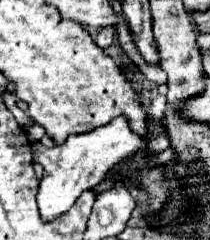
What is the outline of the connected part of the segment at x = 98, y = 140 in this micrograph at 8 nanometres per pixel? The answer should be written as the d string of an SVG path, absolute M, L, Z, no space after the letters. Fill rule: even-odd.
M158 95L146 113L150 131L146 135L138 135L130 129L128 119L126 117L116 117L110 123L96 127L88 133L78 133L78 135L70 135L64 143L54 145L54 147L44 147L40 143L32 145L32 153L34 153L34 161L38 161L44 167L44 177L40 181L40 189L38 189L38 209L44 221L52 221L56 217L60 217L62 213L66 213L74 201L80 197L82 191L86 189L94 189L104 175L118 165L120 161L132 157L134 153L142 151L150 137L152 137L152 129L164 121L165 109L167 106L166 97Z

